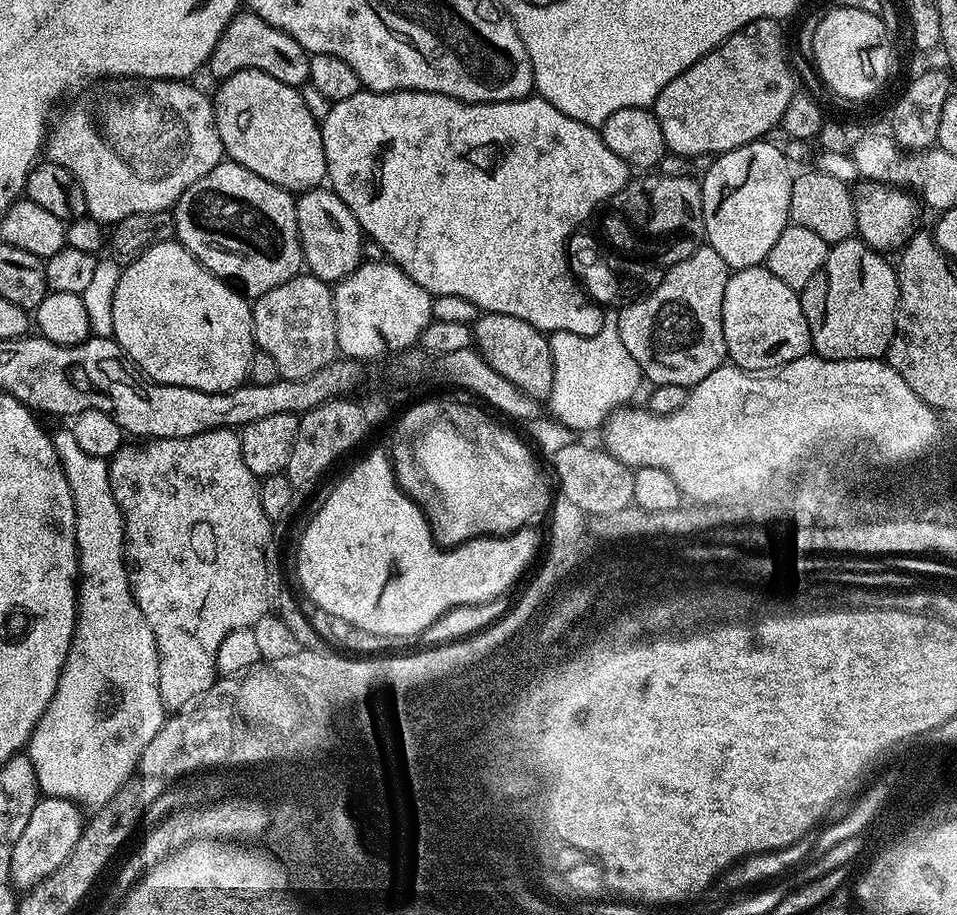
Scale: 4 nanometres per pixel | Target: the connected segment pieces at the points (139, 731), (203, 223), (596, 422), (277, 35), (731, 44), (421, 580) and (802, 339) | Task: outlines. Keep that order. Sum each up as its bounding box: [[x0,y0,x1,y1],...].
[[26,430,166,810],[174,158,305,298],[546,310,642,434],[206,10,311,88],[654,20,794,157],[296,452,536,637],[722,266,812,374]]

